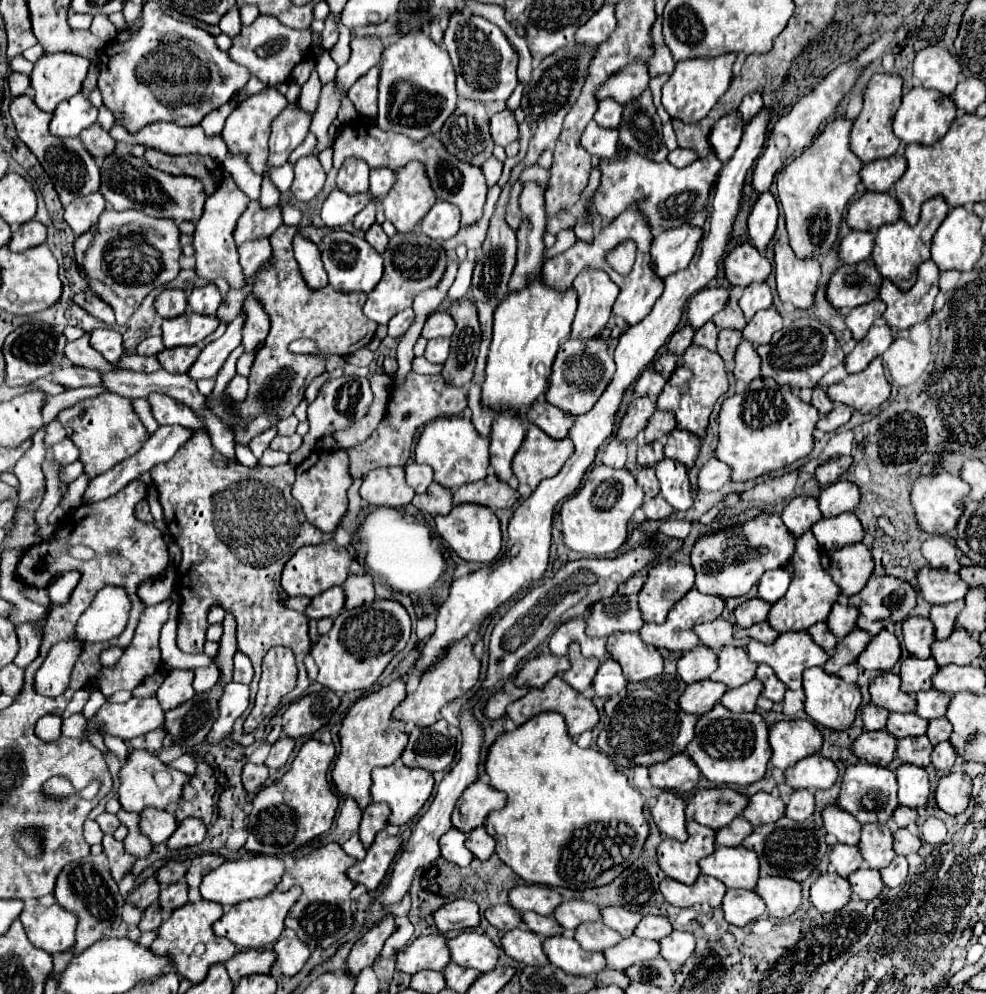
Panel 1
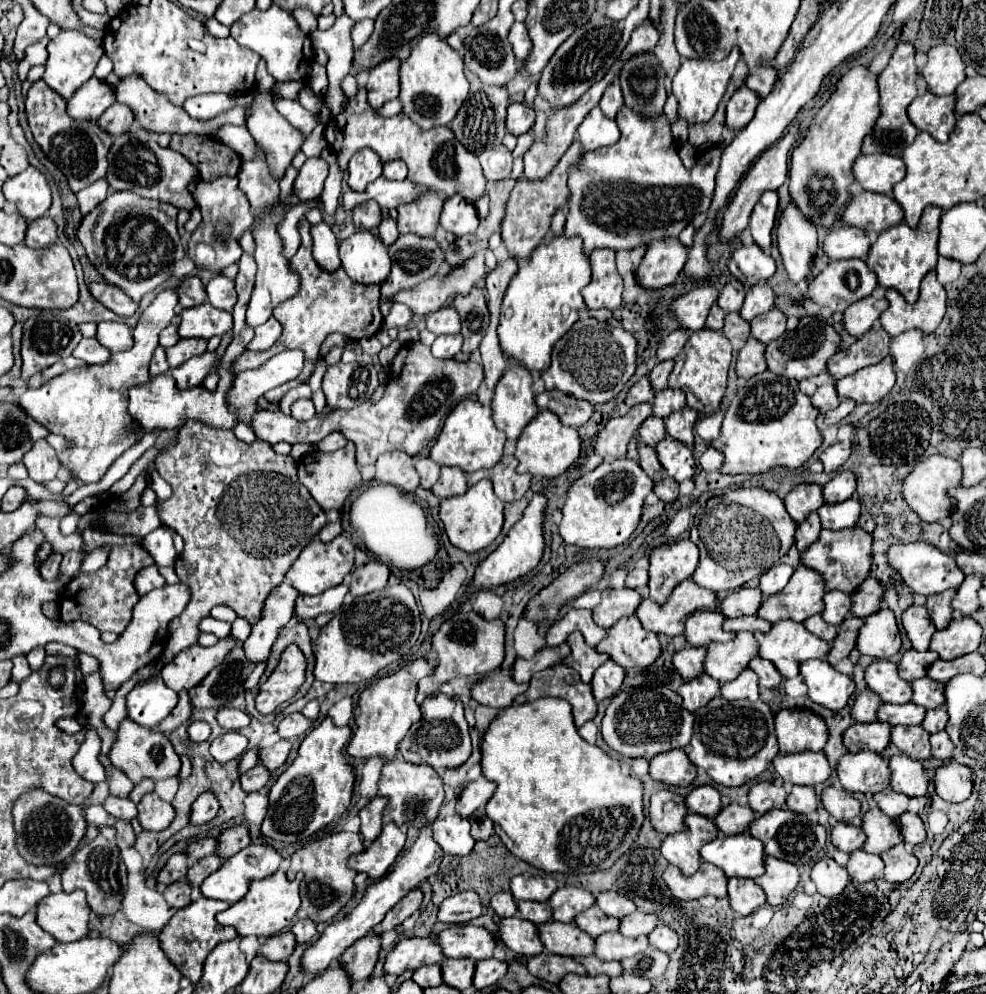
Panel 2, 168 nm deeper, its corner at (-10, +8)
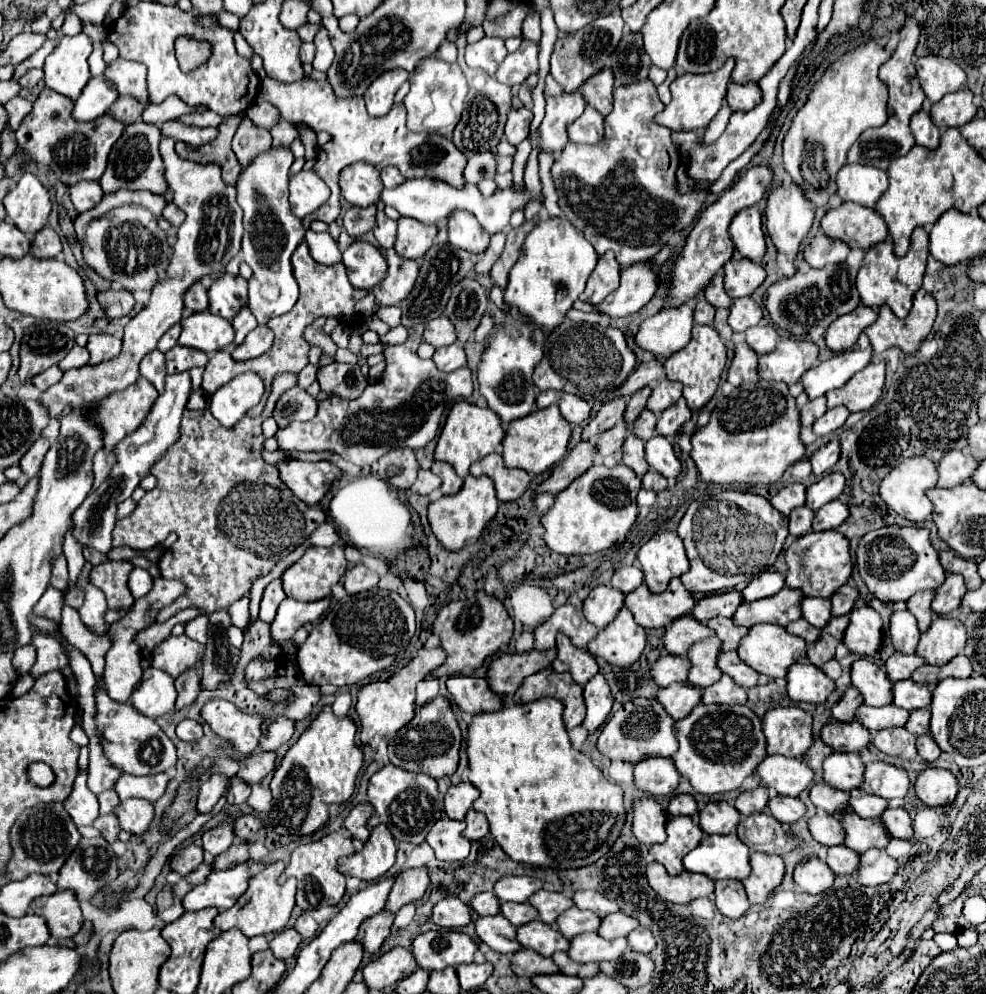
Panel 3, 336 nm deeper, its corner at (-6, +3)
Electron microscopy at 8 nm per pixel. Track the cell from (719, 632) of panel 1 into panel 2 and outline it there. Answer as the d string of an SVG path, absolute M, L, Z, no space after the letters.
M719 611L695 613L687 619L683 637L693 647L707 647L707 643L713 643L713 641L727 641L729 633L723 631L721 627L723 621L725 617Z

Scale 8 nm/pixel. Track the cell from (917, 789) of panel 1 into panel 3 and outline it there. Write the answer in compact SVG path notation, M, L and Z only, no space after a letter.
M869 762L865 764L865 780L861 790L881 796L885 800L905 798L911 782L907 772L901 766L887 762Z

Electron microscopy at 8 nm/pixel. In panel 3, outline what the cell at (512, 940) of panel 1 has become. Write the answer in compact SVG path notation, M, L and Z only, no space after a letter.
M501 914L479 918L477 922L477 936L481 942L485 942L491 950L501 952L505 956L513 956L521 944L517 942L517 928L507 922Z

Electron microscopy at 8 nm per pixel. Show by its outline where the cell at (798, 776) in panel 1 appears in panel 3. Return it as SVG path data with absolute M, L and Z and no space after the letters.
M767 756L759 764L757 774L769 788L775 788L783 796L799 796L805 788L813 786L815 772L801 758Z

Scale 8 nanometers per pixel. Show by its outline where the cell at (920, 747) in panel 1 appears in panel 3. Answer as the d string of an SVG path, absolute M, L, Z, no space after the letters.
M885 728L873 734L873 744L895 758L903 760L917 760L917 748L915 748L915 736L907 732L905 728Z

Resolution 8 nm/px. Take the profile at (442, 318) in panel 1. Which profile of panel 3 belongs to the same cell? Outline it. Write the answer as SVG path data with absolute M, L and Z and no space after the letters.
M439 316L439 318L431 320L425 326L423 340L433 344L435 348L441 348L441 346L447 346L447 344L455 342L457 336L455 336L455 328L453 328L451 320L447 320L447 316Z

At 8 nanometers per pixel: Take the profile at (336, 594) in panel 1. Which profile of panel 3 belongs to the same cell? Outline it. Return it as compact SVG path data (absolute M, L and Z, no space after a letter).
M285 598L271 624L273 638L279 642L291 638L299 626L319 620L327 612L329 604L331 604L331 598L315 600L315 602L299 602L293 598Z

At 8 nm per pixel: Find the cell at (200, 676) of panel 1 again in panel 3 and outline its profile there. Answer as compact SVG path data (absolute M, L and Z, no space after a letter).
M245 596L243 600L237 600L231 608L229 608L229 616L231 616L231 624L237 628L245 628L249 622L249 598Z

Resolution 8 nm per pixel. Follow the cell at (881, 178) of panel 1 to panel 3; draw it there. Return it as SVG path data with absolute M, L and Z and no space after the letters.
M845 164L837 174L837 194L845 202L875 206L889 186L885 170L867 164Z

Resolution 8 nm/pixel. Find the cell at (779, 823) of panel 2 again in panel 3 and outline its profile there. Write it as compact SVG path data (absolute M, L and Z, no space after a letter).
M767 812L743 818L737 826L737 836L751 848L751 852L777 856L789 854L803 844L803 840L797 834L785 830L783 824Z

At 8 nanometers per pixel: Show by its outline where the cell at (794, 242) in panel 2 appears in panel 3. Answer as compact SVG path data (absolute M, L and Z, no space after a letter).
M791 184L789 188L785 186L775 186L767 198L767 232L775 244L775 248L779 252L783 252L787 256L787 260L795 260L799 246L803 242L803 238L807 236L811 224L813 224L813 208L811 204L807 204L807 198L803 196L801 188L797 188L795 184Z

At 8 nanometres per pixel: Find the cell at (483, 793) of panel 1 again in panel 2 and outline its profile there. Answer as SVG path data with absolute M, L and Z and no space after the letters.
M485 777L467 783L457 799L457 813L461 817L469 817L479 807L485 807L485 803L491 799L493 793L495 793L495 783Z

